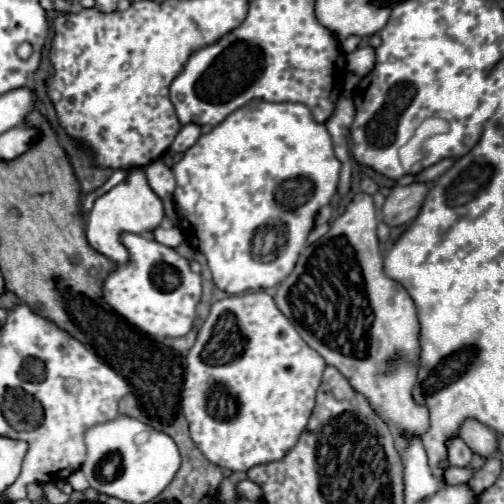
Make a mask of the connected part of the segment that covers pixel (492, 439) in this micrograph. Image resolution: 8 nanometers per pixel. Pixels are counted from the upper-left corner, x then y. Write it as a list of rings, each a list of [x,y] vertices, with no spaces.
[[[472,418],[464,420],[458,434],[468,444],[468,448],[472,448],[472,452],[484,458],[496,454],[496,434],[488,426],[480,424],[478,420],[472,420]]]

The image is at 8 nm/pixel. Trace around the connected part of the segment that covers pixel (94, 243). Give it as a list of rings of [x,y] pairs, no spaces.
[[[132,170],[124,182],[114,186],[110,192],[102,194],[96,202],[94,208],[90,210],[86,218],[86,238],[94,250],[104,254],[106,258],[114,260],[116,264],[126,264],[130,260],[128,250],[124,248],[120,236],[124,232],[132,234],[146,234],[156,230],[164,220],[164,208],[162,200],[152,192],[148,186],[148,180],[142,170]]]

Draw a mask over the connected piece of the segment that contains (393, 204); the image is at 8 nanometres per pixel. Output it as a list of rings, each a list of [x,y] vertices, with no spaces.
[[[414,182],[410,186],[392,188],[392,192],[386,198],[384,208],[382,208],[384,222],[390,228],[412,222],[418,216],[426,194],[428,194],[428,184],[424,184],[424,182]]]

